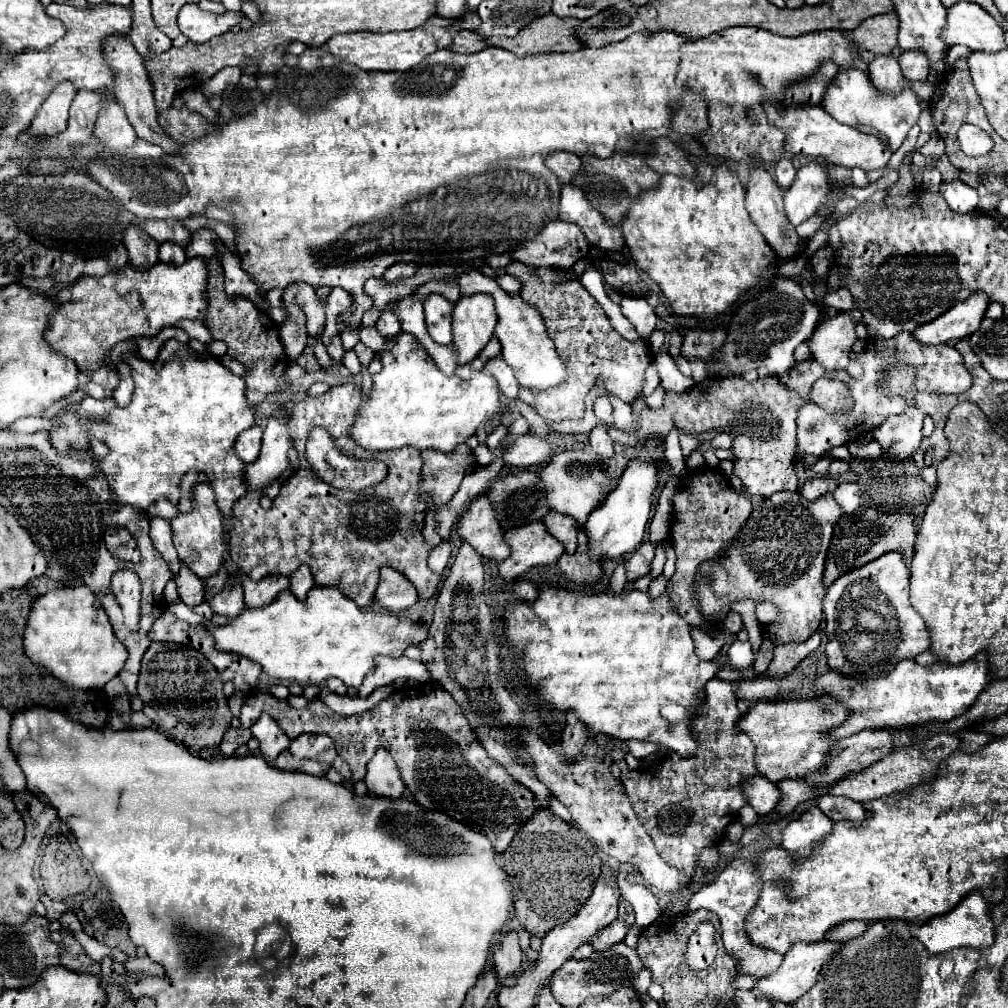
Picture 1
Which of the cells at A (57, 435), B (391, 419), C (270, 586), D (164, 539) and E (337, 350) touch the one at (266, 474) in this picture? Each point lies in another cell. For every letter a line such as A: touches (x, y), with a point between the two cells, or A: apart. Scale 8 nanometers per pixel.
A: touches (245, 478)
B: apart
C: apart
D: apart
E: apart

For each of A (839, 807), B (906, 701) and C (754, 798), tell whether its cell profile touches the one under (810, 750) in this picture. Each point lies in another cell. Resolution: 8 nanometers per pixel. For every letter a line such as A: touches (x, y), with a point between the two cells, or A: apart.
A: apart
B: touches (843, 705)
C: touches (768, 779)

